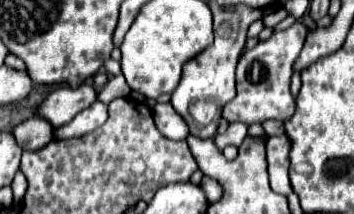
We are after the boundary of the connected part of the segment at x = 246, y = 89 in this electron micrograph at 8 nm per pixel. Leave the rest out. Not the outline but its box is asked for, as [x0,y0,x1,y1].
[222,21,306,123]

